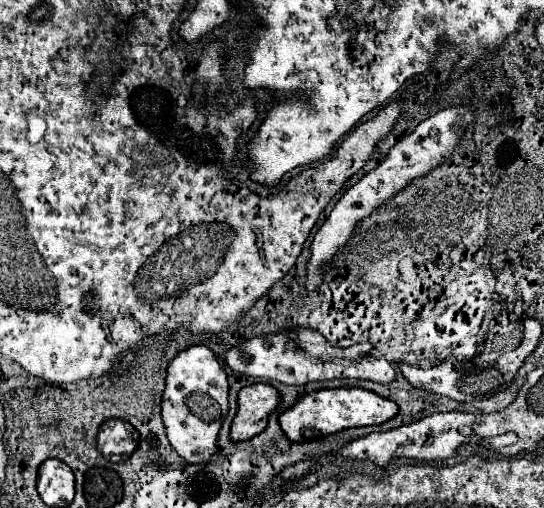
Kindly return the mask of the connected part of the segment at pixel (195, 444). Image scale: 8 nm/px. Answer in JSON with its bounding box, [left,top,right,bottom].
[160,345,228,463]

